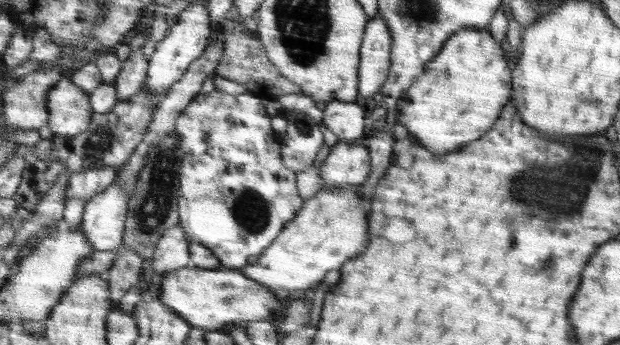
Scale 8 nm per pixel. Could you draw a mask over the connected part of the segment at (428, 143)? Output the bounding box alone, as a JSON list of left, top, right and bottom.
[396,28,512,153]

